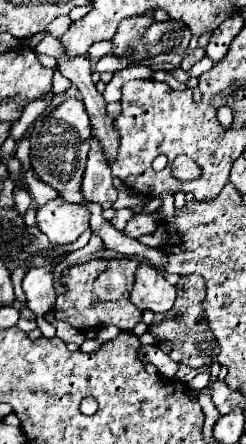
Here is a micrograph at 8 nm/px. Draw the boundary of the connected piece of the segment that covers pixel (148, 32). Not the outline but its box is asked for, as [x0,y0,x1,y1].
[112,16,192,60]

